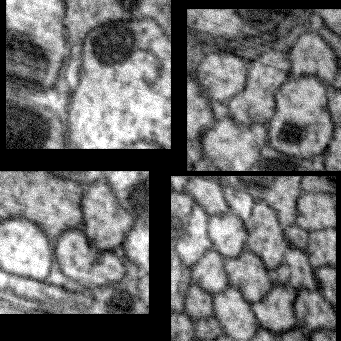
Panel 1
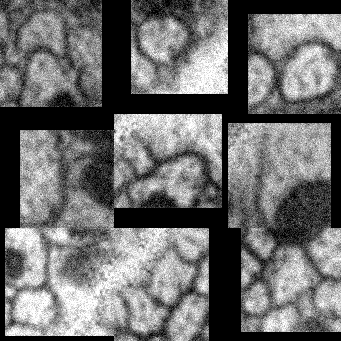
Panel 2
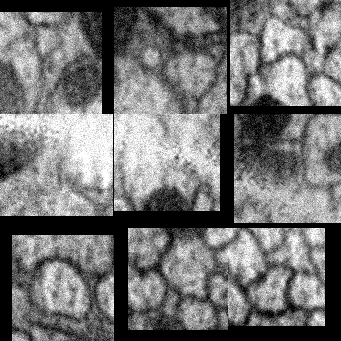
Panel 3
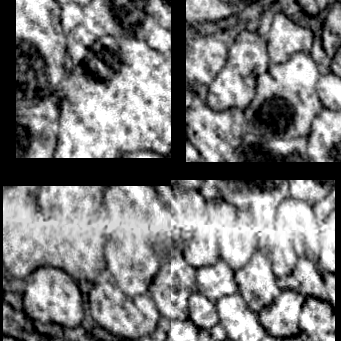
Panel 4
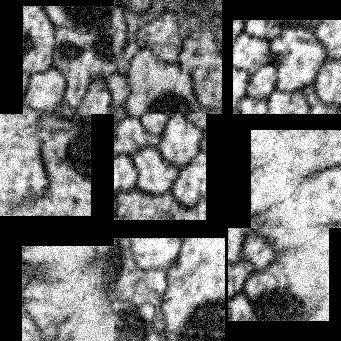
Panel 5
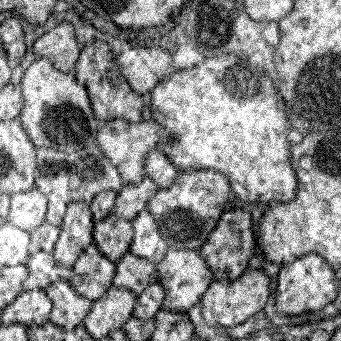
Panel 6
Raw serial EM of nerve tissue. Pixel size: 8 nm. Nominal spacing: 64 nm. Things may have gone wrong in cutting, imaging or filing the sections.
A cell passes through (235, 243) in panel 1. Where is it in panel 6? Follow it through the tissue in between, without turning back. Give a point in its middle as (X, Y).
(112, 237)

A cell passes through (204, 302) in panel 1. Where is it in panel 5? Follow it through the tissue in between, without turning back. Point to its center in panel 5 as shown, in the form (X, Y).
(260, 84)

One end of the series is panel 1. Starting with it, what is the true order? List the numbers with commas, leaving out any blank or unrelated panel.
1, 2, 3, 4, 5, 6

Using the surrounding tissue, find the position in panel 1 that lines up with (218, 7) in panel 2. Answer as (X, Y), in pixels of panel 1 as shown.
(155, 13)

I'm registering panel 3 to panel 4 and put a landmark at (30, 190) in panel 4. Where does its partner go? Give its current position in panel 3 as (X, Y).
(50, 161)

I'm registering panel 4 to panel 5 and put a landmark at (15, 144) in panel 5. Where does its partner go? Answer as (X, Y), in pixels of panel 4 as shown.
(79, 131)

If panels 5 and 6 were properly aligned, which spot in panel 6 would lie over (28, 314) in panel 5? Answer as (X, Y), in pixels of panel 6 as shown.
(123, 79)

